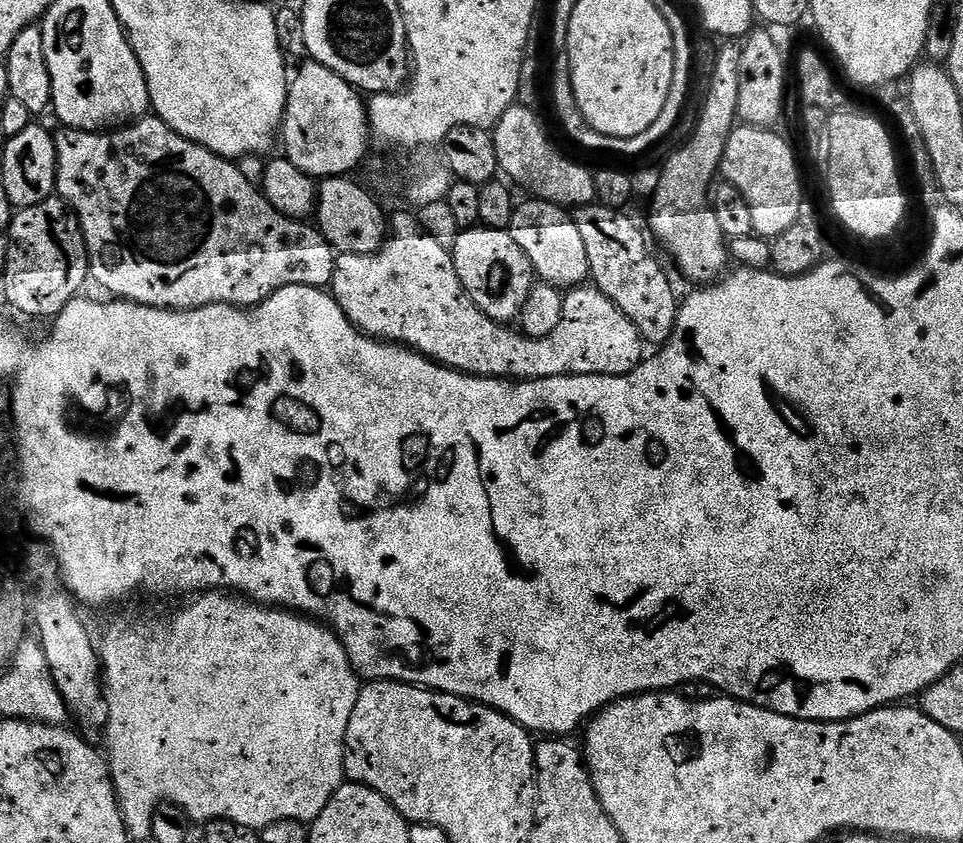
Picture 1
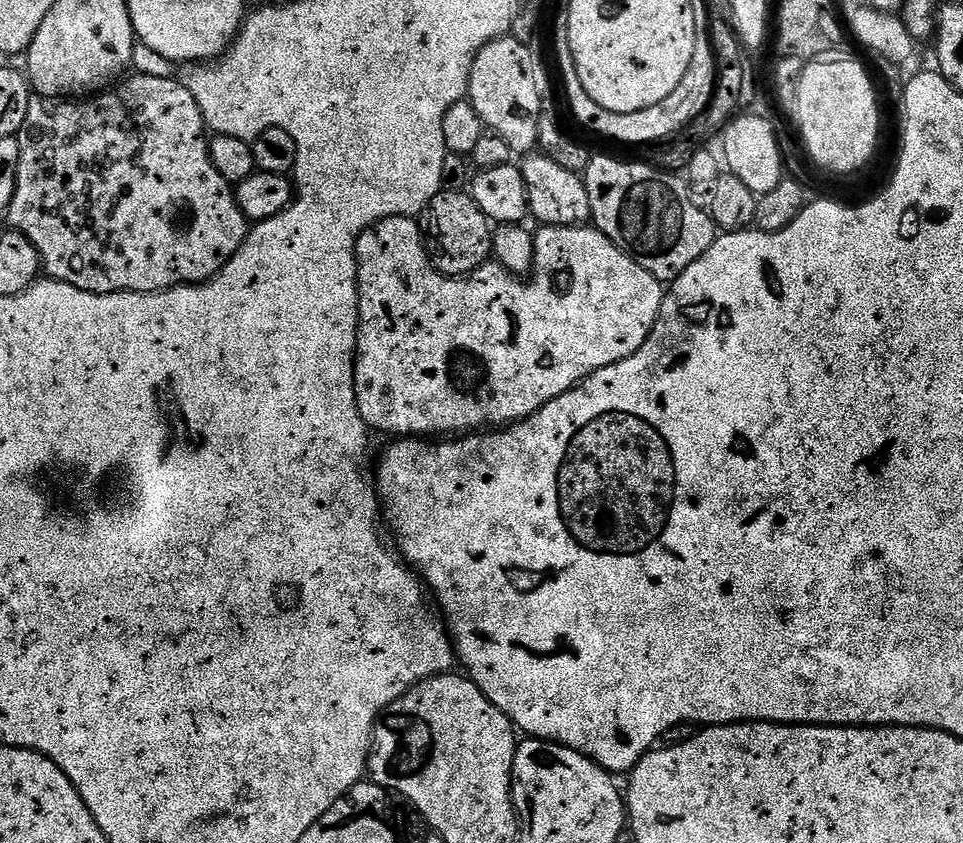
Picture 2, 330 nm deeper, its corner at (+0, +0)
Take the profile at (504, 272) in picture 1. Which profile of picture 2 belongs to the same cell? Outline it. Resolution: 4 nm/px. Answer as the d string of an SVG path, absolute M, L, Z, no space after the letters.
M441 191L429 203L419 221L420 231L426 237L426 251L432 267L441 276L459 278L489 263L492 256L493 225L467 191Z

